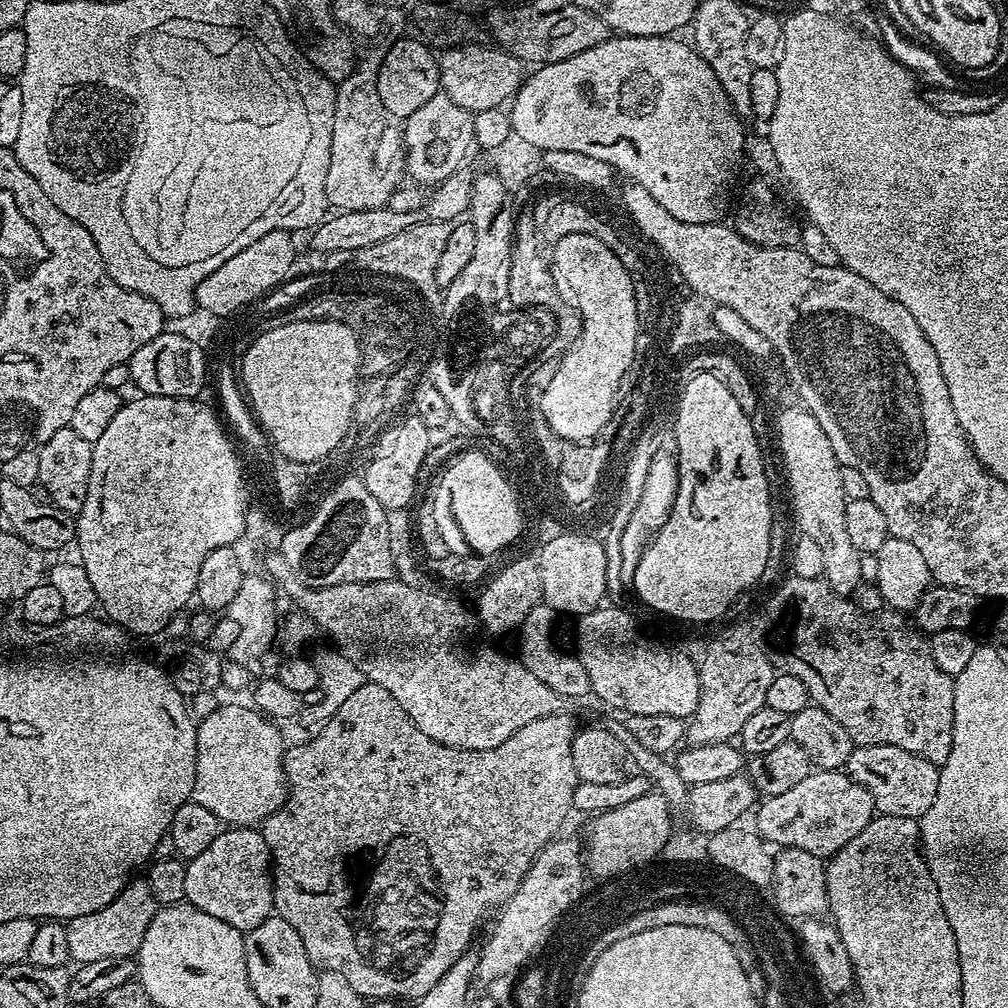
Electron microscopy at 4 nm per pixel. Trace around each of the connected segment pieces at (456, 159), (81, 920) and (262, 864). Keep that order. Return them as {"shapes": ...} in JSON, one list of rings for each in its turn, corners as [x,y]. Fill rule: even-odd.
{"shapes":[[[[443,92],[437,93],[422,109],[404,122],[405,153],[408,155],[408,176],[420,184],[443,183],[461,169],[461,164],[473,147],[473,113],[458,107]]],[[[147,882],[129,883],[104,908],[97,912],[78,916],[67,921],[68,941],[70,942],[71,959],[77,965],[90,962],[102,962],[102,958],[132,958],[139,953],[146,938],[146,930],[156,917],[158,905],[156,895]]],[[[232,826],[227,830],[221,830],[218,838],[214,838],[213,844],[204,851],[203,854],[198,854],[198,858],[187,861],[186,864],[186,900],[193,908],[200,908],[206,914],[210,914],[214,918],[218,918],[222,922],[226,922],[230,926],[247,930],[258,926],[263,920],[268,919],[270,913],[274,908],[274,880],[270,875],[270,853],[268,850],[268,843],[264,841],[263,835],[255,827],[252,826]]]]}

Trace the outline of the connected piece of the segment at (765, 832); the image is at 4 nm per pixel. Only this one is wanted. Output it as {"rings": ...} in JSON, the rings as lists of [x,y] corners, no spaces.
{"rings":[[[812,770],[798,785],[764,802],[756,816],[759,835],[769,845],[800,848],[814,858],[833,857],[874,819],[872,795],[844,770]]]}

